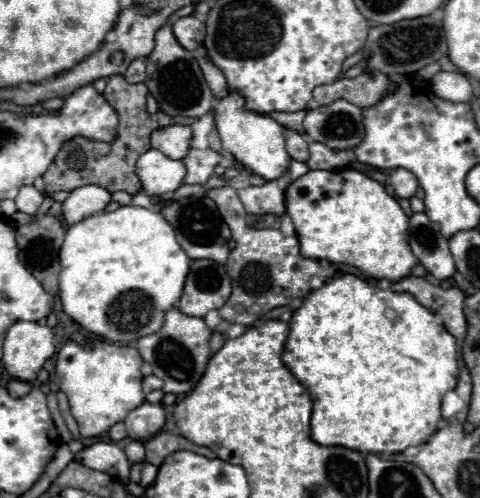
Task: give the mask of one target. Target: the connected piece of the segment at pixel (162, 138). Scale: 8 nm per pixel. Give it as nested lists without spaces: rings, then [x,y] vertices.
[[[183,124],[157,128],[151,134],[151,148],[163,152],[173,160],[181,160],[187,156],[189,142],[191,142],[191,126],[183,126]]]

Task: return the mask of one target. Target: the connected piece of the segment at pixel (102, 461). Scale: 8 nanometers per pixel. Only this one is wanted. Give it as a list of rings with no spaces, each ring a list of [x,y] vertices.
[[[95,442],[81,452],[75,454],[75,460],[91,470],[105,472],[119,480],[129,482],[129,468],[131,462],[127,460],[125,452],[113,442]]]

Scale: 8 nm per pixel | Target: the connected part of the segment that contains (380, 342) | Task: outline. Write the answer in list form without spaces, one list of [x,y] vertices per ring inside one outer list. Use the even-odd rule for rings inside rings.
[[[353,274],[337,276],[329,282],[325,282],[321,288],[309,292],[303,306],[299,310],[295,310],[295,314],[289,320],[289,336],[287,336],[287,344],[285,344],[283,362],[295,374],[295,378],[309,390],[309,394],[313,398],[311,438],[321,446],[343,446],[343,448],[363,452],[363,454],[381,454],[381,452],[397,454],[409,446],[425,444],[441,422],[441,400],[449,390],[453,390],[457,386],[457,376],[459,376],[455,338],[445,330],[445,326],[437,320],[437,316],[433,312],[423,308],[409,294],[391,292],[391,289],[383,290],[377,286],[375,281],[371,284],[367,280],[353,276]]]

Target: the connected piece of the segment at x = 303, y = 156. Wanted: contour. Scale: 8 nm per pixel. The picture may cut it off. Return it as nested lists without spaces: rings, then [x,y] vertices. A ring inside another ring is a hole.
[[[285,130],[285,142],[287,142],[287,152],[293,160],[307,162],[309,146],[307,146],[307,140],[301,134],[297,134],[293,130]]]

